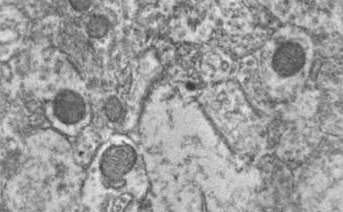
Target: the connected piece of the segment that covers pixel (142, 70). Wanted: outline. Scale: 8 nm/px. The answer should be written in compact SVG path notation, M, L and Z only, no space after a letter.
M154 47L135 56L130 62L131 86L125 100L126 112L117 131L128 133L137 129L144 101L153 86L165 76L165 66L160 62Z

